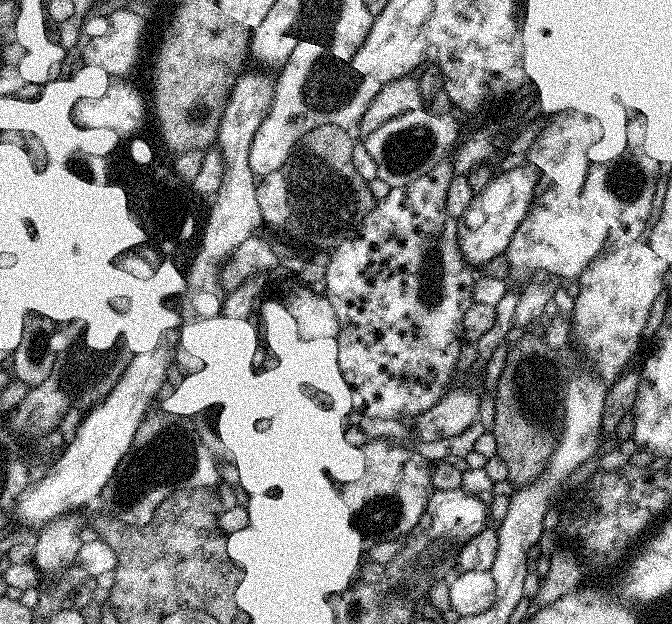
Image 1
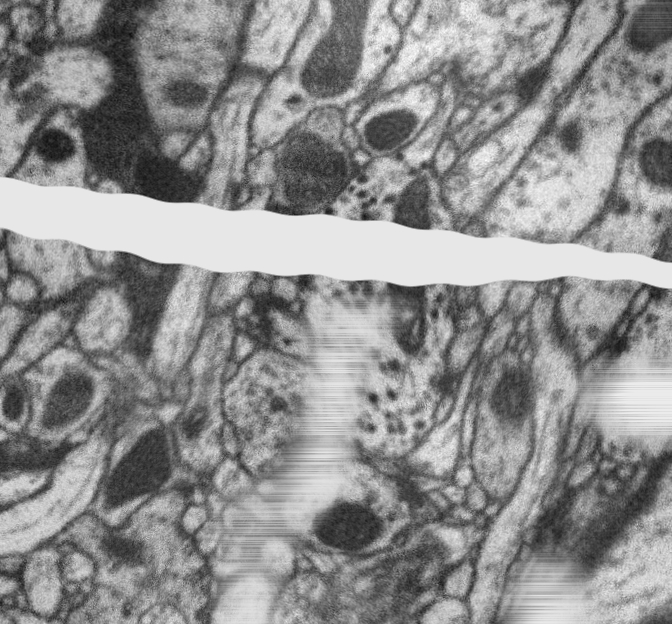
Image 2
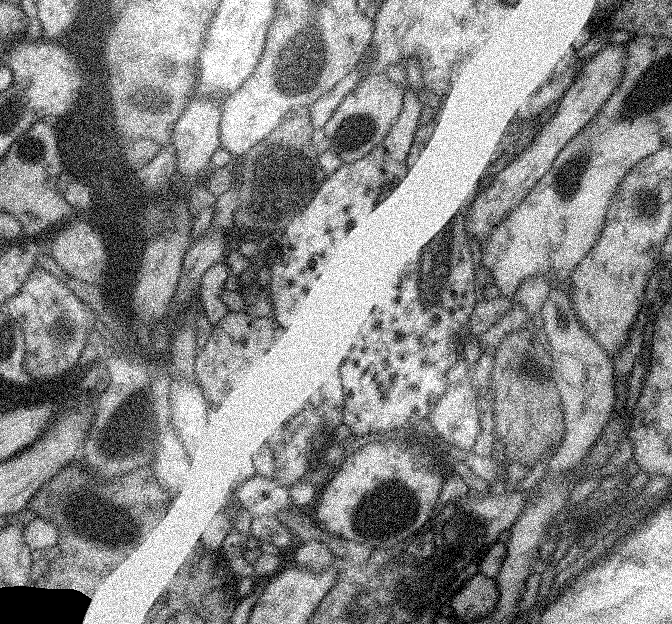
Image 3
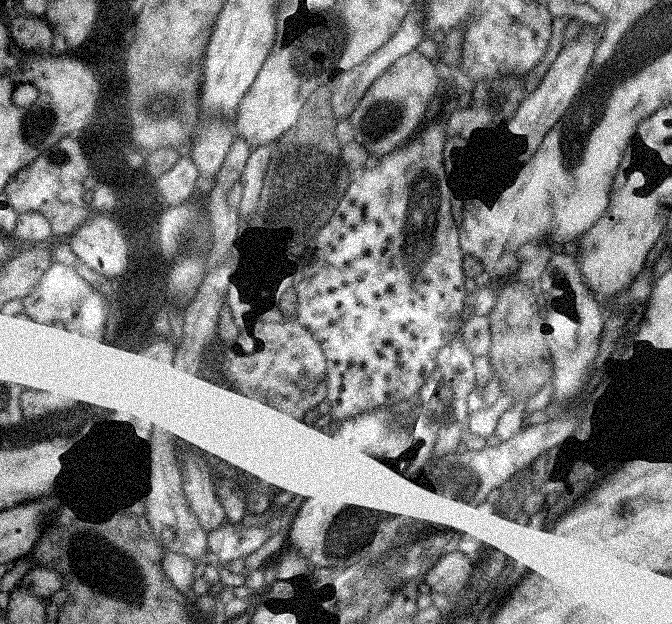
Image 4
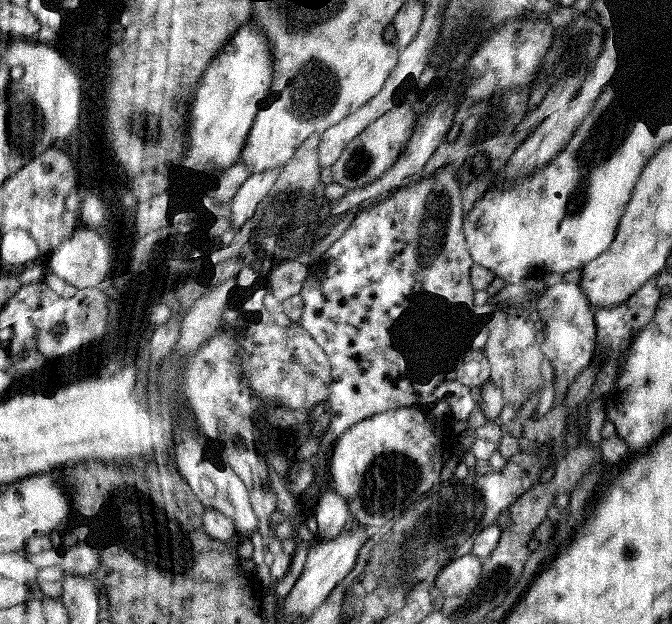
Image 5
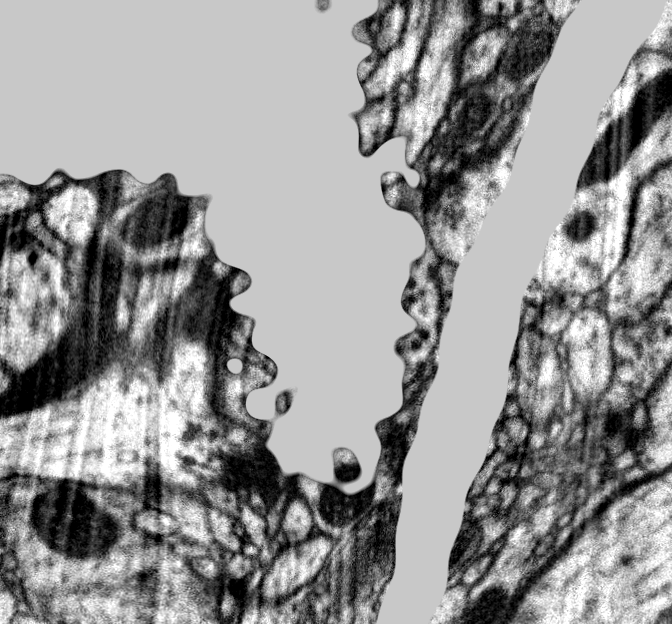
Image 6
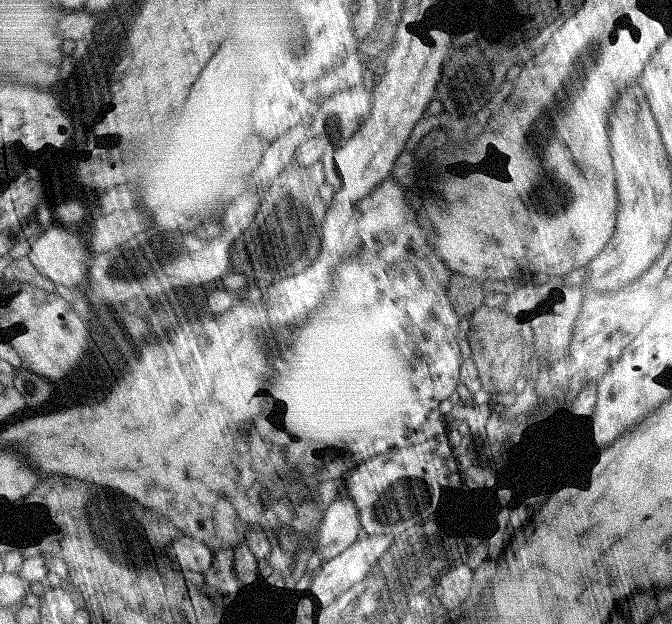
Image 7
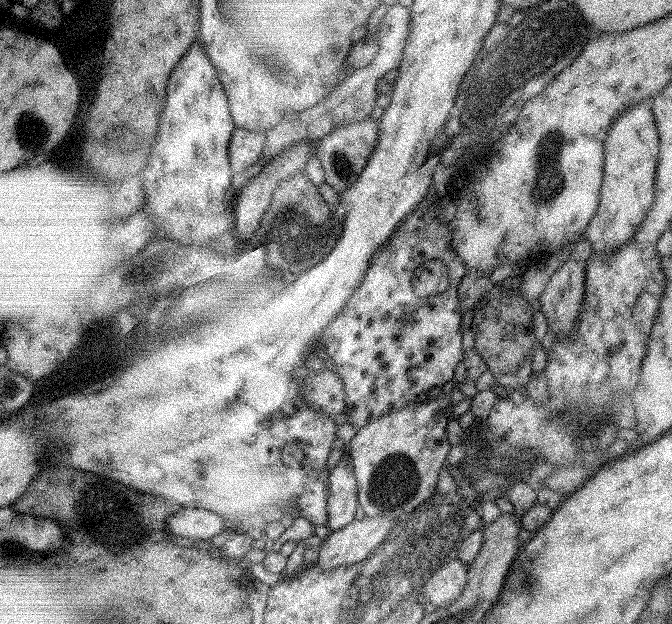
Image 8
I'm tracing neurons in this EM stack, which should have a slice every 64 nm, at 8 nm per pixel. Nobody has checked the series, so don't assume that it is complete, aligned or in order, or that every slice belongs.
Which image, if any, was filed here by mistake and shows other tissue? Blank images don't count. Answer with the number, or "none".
none

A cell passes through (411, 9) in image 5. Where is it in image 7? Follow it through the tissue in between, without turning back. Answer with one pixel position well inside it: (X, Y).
(368, 16)

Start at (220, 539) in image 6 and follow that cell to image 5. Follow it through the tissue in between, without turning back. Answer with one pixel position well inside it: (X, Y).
(264, 501)

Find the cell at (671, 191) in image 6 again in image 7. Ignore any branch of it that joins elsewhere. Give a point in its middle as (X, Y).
(645, 174)

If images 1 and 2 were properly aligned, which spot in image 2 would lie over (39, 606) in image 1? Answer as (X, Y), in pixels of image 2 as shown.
(29, 615)

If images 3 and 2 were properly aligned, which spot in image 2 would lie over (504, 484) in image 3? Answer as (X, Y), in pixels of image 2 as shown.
(475, 509)

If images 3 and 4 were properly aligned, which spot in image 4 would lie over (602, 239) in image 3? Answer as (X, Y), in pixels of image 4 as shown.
(610, 206)

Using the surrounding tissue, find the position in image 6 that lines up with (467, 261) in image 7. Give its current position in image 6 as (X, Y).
(452, 252)

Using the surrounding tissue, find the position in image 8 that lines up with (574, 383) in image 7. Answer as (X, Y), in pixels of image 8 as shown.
(603, 381)

